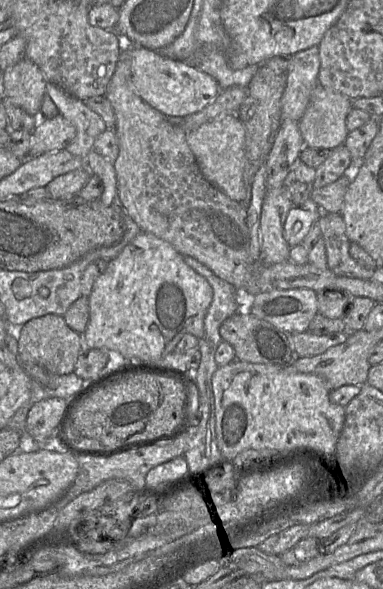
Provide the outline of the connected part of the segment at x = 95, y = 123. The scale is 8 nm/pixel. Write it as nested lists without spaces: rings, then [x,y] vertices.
[[[47,81],[46,93],[65,119],[76,128],[75,138],[64,150],[82,159],[93,150],[98,135],[107,129],[102,118],[92,111],[83,100],[78,99],[59,86]]]

